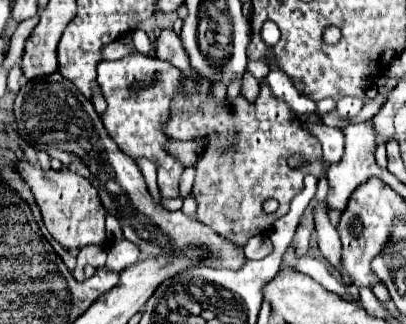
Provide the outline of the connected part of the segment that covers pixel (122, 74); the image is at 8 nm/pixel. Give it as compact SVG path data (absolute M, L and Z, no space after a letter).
M141 53L117 61L101 61L97 73L99 73L97 81L107 101L107 111L103 113L101 119L109 137L117 143L117 147L123 153L127 153L133 159L137 157L147 157L151 161L155 159L161 195L177 197L179 177L183 173L183 167L175 157L171 157L163 149L163 143L169 141L169 137L163 133L163 123L167 121L167 111L173 95L197 91L195 83L185 79L181 71L169 65L167 61L161 61L157 57L143 57Z

